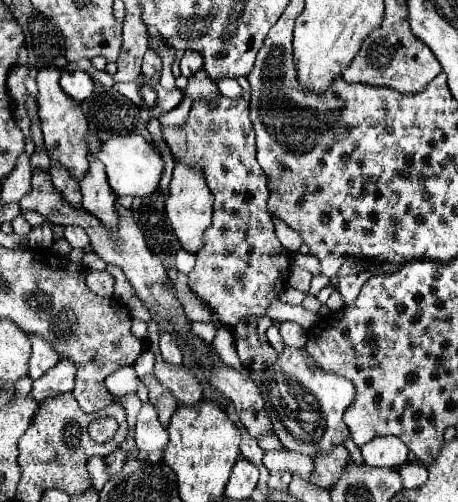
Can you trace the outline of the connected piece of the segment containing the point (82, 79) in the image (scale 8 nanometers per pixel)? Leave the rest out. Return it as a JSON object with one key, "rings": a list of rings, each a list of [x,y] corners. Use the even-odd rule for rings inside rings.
{"rings":[[[78,69],[76,71],[64,71],[60,77],[60,87],[70,99],[82,103],[84,99],[88,99],[92,95],[94,81],[86,71],[78,71]]]}

